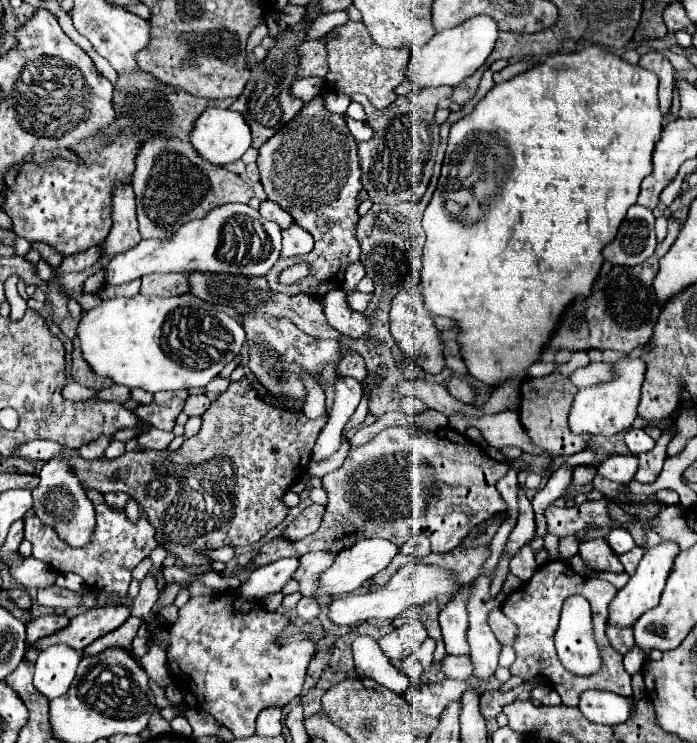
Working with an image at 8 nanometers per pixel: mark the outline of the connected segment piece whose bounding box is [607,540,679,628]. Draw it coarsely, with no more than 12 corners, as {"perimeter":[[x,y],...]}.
{"perimeter":[[679,546],[649,548],[609,604],[607,624],[633,626],[659,604]]}

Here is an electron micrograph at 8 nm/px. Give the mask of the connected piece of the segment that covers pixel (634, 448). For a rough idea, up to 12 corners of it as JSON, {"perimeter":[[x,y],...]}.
{"perimeter":[[643,428],[625,432],[625,444],[633,454],[655,446],[655,440]]}

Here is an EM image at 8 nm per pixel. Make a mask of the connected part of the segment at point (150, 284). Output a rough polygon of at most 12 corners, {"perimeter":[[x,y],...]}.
{"perimeter":[[149,274],[143,296],[181,296],[189,292],[183,274]]}

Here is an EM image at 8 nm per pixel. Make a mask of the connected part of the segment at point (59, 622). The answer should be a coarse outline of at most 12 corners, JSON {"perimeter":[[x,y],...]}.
{"perimeter":[[41,616],[27,624],[27,642],[51,636],[69,624],[67,616]]}

